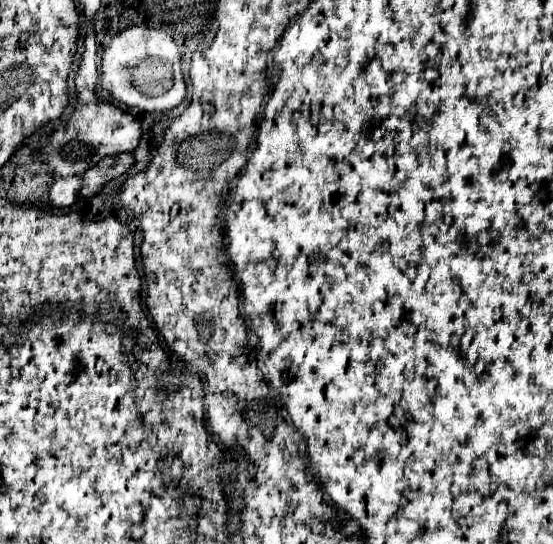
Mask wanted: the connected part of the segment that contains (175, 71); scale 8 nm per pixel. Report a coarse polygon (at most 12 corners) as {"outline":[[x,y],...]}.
{"outline":[[130,27],[102,55],[102,87],[138,111],[186,99],[174,39]]}

